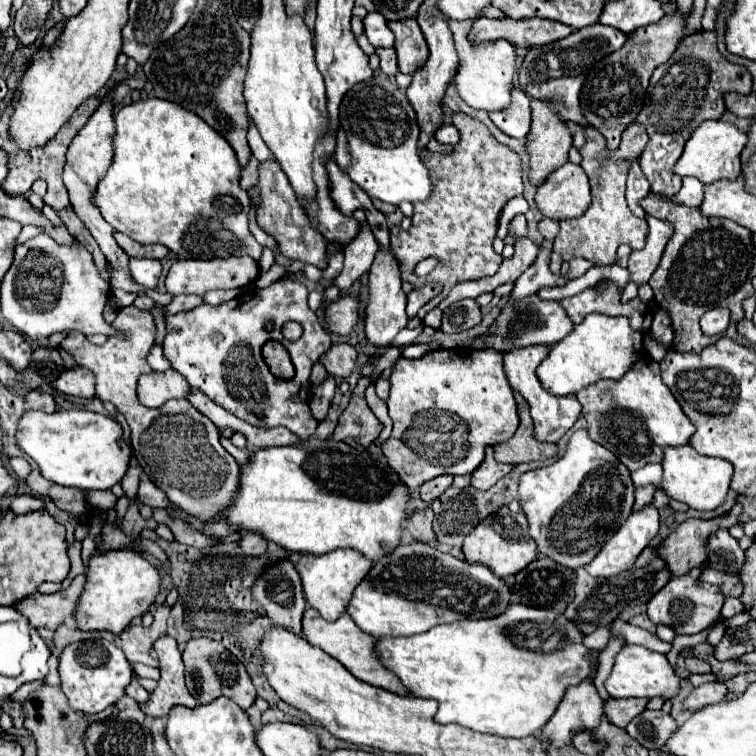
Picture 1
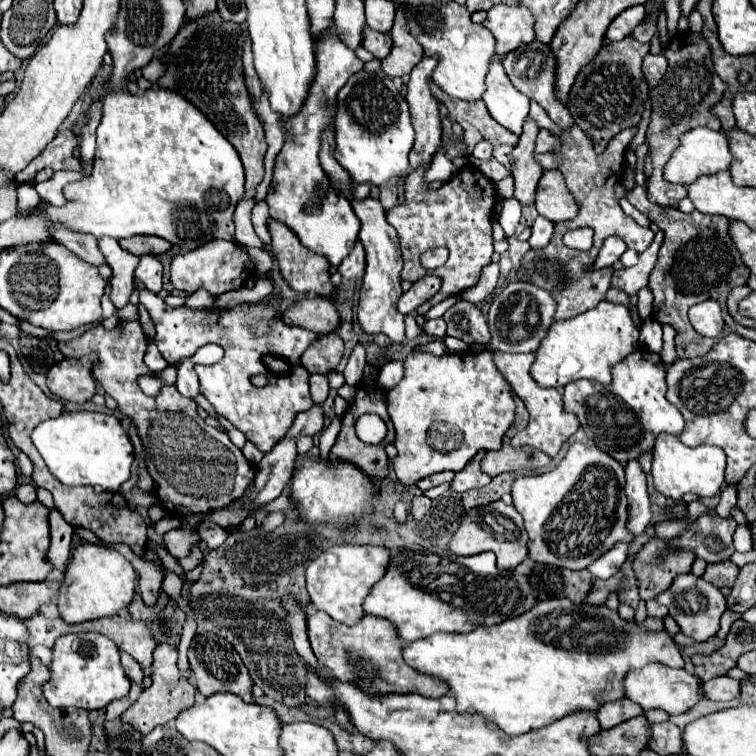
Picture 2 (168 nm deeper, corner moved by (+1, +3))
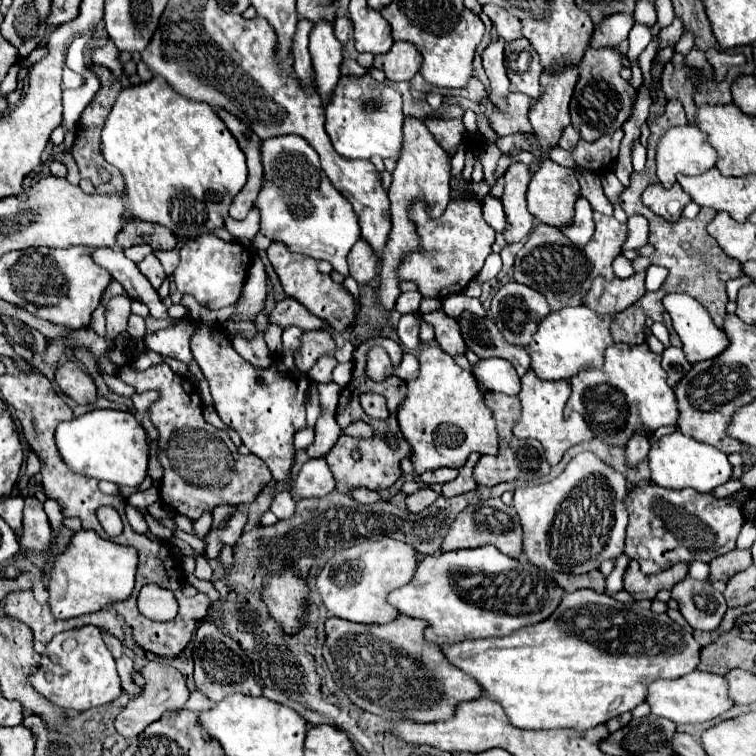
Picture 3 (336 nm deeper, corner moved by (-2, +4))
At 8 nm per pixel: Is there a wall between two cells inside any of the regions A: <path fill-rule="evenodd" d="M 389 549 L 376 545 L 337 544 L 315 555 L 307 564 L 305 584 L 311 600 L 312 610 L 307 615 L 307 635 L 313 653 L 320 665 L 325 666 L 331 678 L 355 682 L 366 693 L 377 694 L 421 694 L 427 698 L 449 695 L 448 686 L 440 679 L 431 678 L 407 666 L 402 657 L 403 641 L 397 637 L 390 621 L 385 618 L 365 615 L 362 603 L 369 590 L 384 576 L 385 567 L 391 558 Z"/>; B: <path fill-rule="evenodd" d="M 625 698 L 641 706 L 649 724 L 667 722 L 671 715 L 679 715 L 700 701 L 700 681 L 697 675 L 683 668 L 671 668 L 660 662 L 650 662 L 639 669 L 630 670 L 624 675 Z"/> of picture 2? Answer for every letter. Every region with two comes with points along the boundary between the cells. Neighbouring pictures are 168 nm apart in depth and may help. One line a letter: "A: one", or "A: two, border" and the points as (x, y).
A: two, border (313, 609), (324, 611), (333, 619), (346, 624), (355, 623), (365, 615)
B: two, border (644, 711), (657, 707), (663, 709), (670, 716)

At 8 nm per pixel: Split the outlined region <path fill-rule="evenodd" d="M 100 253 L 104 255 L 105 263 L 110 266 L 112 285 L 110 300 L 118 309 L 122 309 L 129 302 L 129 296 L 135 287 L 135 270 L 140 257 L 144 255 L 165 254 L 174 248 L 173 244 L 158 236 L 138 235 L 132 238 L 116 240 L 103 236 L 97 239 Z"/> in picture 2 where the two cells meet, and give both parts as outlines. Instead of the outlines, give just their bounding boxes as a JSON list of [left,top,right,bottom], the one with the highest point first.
[[119,235,174,257],[97,236,140,309]]

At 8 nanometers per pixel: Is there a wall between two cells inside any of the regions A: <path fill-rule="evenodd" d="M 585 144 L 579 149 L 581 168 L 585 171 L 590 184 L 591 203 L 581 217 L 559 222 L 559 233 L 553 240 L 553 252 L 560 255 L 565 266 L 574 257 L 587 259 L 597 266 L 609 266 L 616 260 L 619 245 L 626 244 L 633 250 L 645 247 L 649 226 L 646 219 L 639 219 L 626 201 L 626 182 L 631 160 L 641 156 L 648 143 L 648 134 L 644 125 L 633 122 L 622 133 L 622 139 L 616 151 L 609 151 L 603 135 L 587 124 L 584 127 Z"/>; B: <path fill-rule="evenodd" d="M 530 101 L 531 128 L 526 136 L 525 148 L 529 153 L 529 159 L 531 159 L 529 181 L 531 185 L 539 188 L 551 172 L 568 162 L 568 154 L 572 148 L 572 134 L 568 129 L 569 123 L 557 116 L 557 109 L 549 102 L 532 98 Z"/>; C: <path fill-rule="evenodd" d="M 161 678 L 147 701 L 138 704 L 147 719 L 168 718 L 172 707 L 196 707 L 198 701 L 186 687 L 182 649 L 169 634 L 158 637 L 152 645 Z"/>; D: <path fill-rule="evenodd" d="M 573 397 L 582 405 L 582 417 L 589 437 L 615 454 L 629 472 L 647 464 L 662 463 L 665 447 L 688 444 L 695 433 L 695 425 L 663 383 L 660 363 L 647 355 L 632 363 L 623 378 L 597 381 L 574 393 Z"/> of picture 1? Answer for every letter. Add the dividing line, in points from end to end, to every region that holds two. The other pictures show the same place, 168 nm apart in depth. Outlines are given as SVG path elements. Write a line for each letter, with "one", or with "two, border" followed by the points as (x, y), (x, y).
A: one
B: one
C: one
D: one

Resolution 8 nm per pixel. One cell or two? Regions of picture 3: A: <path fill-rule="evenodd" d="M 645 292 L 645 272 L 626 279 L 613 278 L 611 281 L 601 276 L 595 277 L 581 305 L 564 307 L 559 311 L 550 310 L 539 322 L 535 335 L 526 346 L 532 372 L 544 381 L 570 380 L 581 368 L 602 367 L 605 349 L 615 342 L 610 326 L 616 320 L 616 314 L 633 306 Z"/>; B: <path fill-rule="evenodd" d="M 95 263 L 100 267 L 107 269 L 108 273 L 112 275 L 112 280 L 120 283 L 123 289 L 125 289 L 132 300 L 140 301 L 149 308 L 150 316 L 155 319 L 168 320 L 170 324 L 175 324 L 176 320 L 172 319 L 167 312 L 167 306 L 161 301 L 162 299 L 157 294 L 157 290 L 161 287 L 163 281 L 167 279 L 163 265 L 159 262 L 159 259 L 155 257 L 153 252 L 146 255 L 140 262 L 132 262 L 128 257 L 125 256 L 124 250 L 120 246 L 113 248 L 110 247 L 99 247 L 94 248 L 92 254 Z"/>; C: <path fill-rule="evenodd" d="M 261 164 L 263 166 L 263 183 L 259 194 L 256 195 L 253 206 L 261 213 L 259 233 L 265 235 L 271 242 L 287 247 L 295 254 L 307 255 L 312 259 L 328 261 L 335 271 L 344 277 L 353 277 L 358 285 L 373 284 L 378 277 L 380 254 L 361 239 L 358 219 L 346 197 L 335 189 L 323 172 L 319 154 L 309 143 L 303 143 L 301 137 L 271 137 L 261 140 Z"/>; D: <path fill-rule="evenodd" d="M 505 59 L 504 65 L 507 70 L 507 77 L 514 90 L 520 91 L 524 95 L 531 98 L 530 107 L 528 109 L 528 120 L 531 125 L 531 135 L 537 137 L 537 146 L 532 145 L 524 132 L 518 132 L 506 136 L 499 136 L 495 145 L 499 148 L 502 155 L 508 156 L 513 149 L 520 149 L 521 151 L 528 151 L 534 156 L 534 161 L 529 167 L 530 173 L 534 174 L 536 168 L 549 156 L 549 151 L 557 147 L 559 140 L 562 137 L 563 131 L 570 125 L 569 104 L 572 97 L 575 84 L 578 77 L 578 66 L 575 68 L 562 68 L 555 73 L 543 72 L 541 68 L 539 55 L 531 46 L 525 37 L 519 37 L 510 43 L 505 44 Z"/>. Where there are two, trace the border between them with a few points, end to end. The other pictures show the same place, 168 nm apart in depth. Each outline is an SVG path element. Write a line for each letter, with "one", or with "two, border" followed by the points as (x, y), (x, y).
A: two, border (582, 304), (590, 308), (601, 318), (606, 315), (615, 316)
B: two, border (137, 263), (138, 270), (156, 290)
C: two, border (360, 238), (348, 252), (347, 270), (349, 274)
D: two, border (542, 71), (539, 75), (539, 96), (531, 98)

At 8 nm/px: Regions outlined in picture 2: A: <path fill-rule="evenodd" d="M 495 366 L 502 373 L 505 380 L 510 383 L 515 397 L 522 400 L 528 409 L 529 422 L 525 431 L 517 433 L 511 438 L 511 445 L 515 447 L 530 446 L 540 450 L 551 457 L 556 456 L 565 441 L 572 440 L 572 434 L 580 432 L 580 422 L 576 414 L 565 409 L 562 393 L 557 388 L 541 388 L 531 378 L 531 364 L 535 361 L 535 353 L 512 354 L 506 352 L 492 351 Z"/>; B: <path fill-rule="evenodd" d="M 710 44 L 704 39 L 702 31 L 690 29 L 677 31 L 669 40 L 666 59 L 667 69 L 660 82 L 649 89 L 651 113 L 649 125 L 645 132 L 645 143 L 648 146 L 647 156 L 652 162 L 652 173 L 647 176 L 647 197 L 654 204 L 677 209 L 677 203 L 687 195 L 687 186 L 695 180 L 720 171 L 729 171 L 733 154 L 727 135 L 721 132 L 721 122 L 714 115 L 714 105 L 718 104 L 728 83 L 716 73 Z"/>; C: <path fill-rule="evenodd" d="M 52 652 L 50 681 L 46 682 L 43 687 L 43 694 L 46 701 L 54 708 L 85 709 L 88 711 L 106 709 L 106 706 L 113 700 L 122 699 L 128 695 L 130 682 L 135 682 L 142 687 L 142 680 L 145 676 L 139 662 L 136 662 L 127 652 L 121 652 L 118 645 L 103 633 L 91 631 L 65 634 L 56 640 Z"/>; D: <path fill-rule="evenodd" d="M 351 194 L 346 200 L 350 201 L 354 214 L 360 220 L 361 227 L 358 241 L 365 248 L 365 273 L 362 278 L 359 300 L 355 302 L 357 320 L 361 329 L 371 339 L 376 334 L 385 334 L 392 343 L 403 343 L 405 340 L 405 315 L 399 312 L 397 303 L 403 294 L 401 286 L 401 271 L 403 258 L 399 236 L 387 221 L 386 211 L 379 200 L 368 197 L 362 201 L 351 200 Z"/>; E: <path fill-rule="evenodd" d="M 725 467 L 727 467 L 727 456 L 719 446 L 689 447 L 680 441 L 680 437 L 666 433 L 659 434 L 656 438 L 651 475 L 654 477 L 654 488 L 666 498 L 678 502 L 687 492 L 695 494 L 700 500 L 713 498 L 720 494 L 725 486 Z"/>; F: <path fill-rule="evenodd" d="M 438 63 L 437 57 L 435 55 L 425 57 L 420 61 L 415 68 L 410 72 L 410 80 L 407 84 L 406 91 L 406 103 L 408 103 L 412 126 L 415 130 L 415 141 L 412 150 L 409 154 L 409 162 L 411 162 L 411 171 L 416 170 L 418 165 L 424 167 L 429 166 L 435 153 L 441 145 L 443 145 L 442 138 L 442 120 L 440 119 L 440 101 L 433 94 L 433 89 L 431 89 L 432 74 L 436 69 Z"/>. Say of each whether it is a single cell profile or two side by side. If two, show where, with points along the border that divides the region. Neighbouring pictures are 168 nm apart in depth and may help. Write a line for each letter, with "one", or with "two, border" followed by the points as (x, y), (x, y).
A: one
B: two, border (720, 131), (696, 125), (680, 138), (662, 172), (667, 181), (682, 183), (686, 187)
C: two, border (121, 652), (120, 664), (123, 667), (124, 673), (131, 681)
D: one
E: one
F: one

